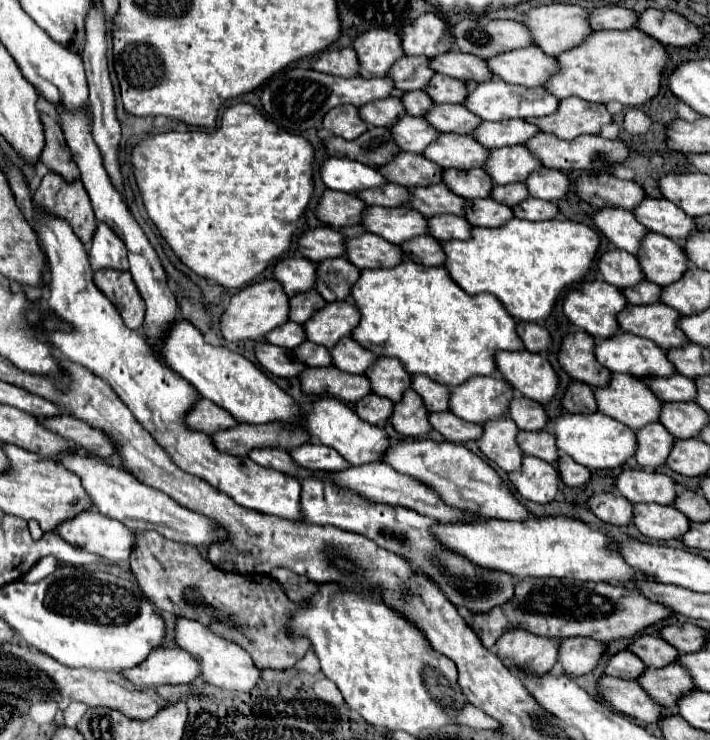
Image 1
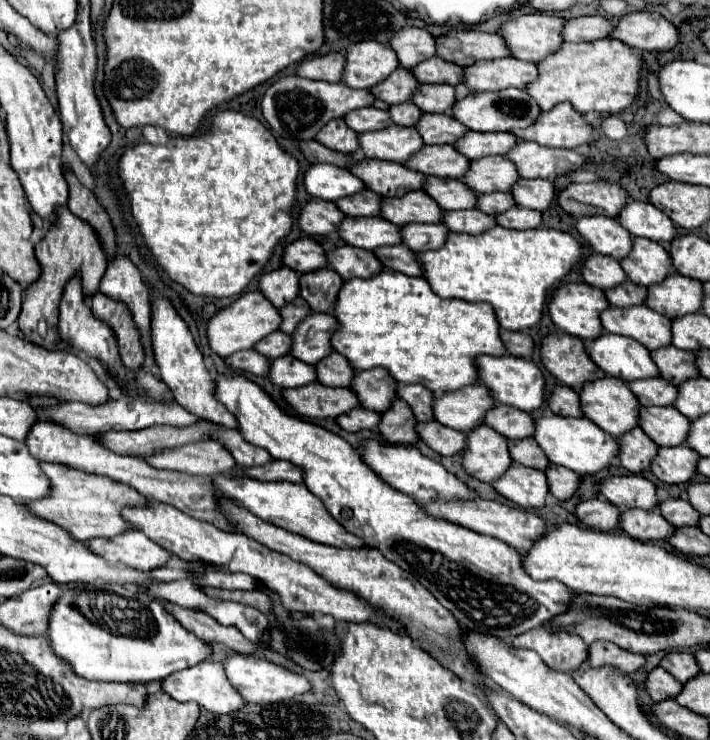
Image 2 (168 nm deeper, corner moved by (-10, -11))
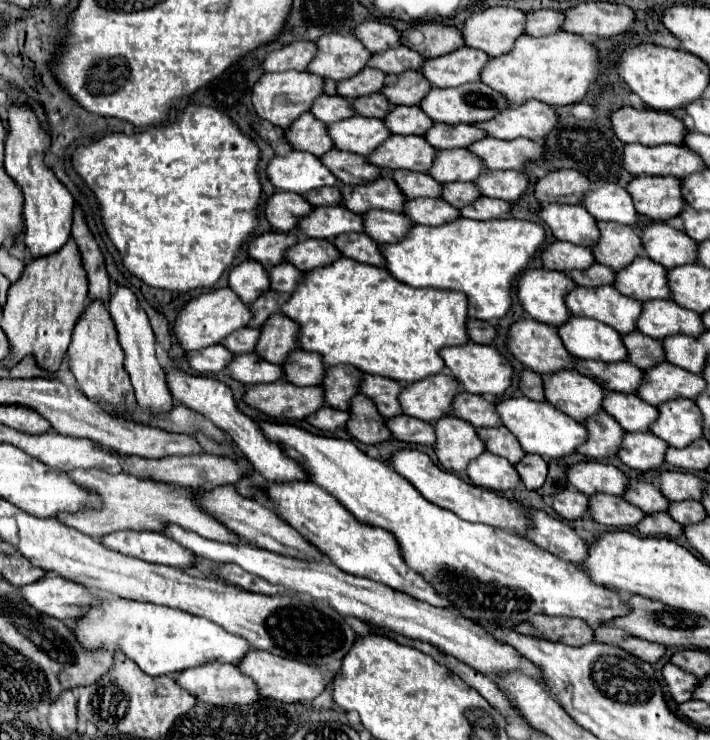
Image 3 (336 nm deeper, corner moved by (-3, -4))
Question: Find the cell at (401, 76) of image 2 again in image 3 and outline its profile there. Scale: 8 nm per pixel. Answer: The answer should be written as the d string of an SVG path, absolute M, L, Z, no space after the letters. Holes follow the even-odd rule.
M368 66L364 68L364 72L360 72L360 76L338 82L336 88L338 88L338 94L344 98L358 98L358 96L382 92L380 88L384 88L384 80L386 80L386 74L382 70Z

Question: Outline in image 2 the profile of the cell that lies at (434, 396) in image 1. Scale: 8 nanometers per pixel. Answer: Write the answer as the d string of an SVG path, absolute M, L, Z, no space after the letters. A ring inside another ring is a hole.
M397 385L397 397L409 403L417 421L433 421L433 393L421 385Z

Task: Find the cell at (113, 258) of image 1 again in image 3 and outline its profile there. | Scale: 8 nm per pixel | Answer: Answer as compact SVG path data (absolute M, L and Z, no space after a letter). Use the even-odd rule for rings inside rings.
M116 286L114 294L110 296L108 300L108 312L116 324L116 330L118 330L118 340L120 340L120 346L124 348L126 352L126 370L132 378L132 386L136 390L136 400L142 408L152 408L154 412L166 412L170 406L172 406L172 394L168 390L168 384L166 384L166 374L162 370L162 366L158 364L156 360L156 350L154 350L154 332L152 332L152 326L148 322L148 316L146 312L140 308L138 304L138 298L134 296L134 292L126 286Z

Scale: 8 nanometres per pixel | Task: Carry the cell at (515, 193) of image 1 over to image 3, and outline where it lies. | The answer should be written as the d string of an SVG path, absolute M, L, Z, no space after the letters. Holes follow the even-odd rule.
M452 182L452 184L444 184L444 192L442 198L446 202L450 202L456 208L464 208L472 202L476 202L482 194L478 192L478 186L474 182Z

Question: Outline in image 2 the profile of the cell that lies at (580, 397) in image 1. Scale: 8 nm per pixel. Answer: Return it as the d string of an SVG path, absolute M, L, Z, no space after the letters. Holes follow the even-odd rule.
M555 385L549 401L549 409L555 415L565 415L565 417L581 417L581 407L579 407L579 397L571 387L565 385Z

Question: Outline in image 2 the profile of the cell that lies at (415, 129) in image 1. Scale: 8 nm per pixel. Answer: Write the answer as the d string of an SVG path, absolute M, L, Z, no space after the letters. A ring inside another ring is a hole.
M389 125L383 131L359 133L359 147L367 159L383 159L403 163L409 155L423 147L423 139L415 127Z

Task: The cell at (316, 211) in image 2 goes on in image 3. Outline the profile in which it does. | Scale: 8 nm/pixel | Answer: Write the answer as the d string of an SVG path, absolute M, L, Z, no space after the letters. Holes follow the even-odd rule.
M276 192L266 202L266 218L280 232L294 230L298 220L308 216L312 210L314 206L304 196L292 192Z

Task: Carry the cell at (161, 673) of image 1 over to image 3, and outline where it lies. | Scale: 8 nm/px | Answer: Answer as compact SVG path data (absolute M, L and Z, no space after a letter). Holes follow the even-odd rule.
M208 662L178 672L174 680L198 700L214 706L244 706L260 698L256 684L234 664Z

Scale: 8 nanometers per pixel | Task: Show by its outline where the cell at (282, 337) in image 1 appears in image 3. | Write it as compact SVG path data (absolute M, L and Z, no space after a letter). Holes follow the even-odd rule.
M242 328L240 332L228 336L228 340L222 340L222 344L232 350L234 354L246 354L246 352L254 352L256 344L260 338L260 330L258 328Z

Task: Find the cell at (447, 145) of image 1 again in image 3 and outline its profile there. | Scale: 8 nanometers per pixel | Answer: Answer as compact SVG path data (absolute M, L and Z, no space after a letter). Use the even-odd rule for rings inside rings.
M392 136L366 160L386 170L416 170L428 172L436 158L436 148L430 146L424 136Z

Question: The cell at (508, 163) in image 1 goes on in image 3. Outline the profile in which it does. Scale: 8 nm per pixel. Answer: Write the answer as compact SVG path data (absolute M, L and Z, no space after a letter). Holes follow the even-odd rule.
M456 148L456 150L438 150L438 156L428 174L432 174L432 178L438 180L440 184L448 184L458 180L472 182L486 170L488 168L484 166L484 160L480 156L468 152L466 148Z

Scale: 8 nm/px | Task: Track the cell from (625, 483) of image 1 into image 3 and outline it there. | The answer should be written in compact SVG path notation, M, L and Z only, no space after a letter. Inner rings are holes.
M578 462L570 466L568 482L586 496L594 496L598 492L622 496L628 488L626 474L620 468L604 462Z

